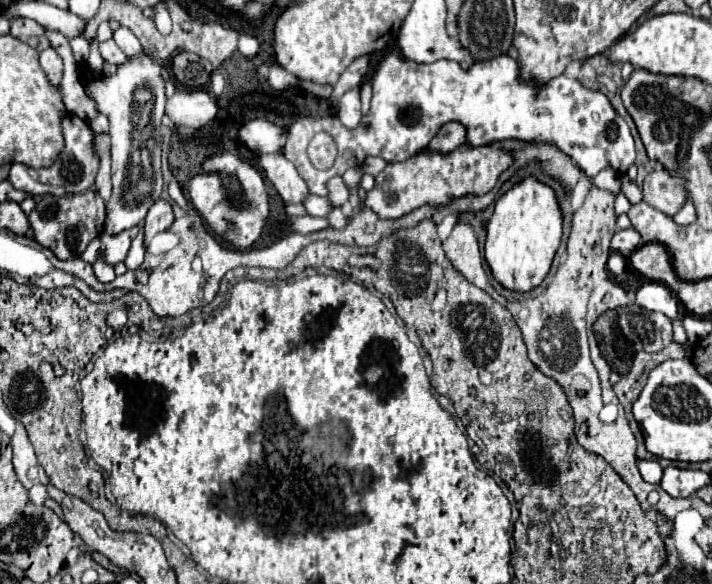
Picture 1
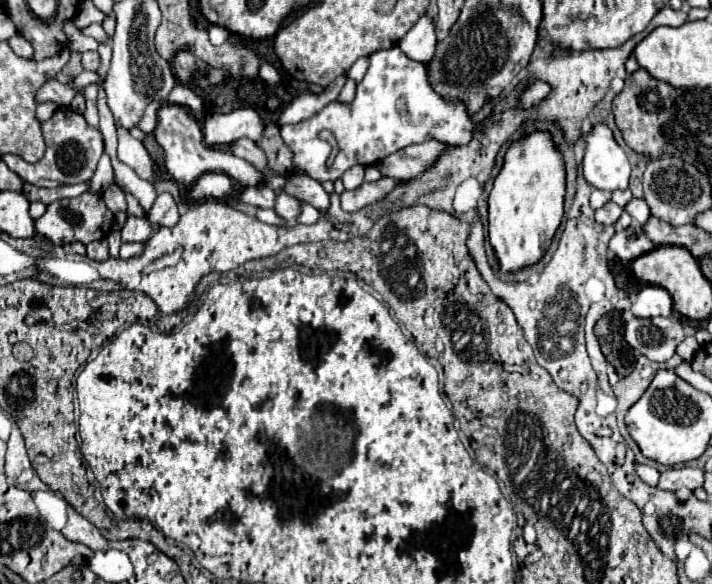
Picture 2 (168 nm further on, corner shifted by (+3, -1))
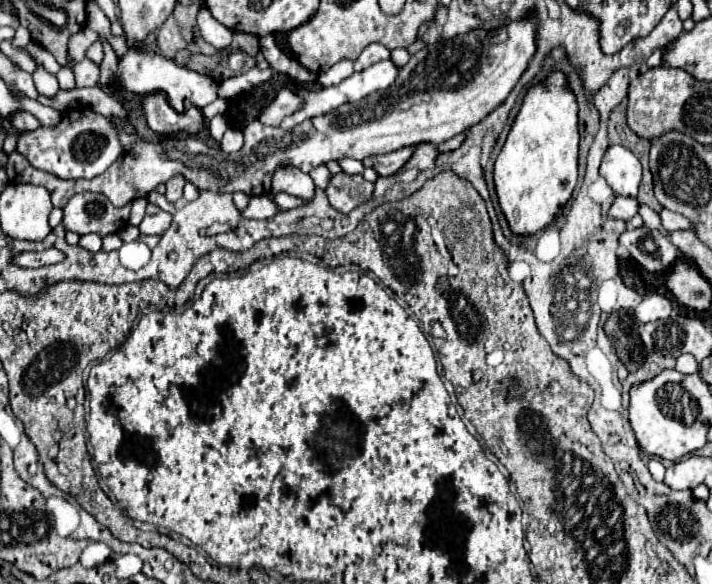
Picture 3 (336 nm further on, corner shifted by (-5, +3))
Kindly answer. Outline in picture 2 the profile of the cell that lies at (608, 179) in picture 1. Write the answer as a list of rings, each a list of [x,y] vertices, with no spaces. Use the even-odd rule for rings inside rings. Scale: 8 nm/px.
[[[594,189],[594,191],[592,191],[592,197],[590,197],[590,205],[592,205],[594,209],[600,209],[600,207],[604,207],[604,205],[610,201],[610,197],[612,197],[610,191]]]

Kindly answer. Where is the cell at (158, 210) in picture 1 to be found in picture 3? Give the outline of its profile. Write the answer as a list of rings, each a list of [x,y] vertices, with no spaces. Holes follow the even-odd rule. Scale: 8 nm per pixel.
[[[174,177],[174,179],[170,179],[168,183],[166,183],[166,199],[170,201],[170,203],[178,203],[178,201],[182,201],[182,197],[184,197],[184,183],[186,183],[186,179],[184,177]]]

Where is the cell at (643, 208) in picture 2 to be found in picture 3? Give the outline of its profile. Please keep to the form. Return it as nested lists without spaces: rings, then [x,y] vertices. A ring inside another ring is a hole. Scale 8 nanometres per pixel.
[[[662,209],[658,215],[660,215],[664,231],[668,231],[668,233],[676,231],[676,229],[692,229],[692,223],[684,215],[680,215],[680,213],[672,213],[668,209]]]

